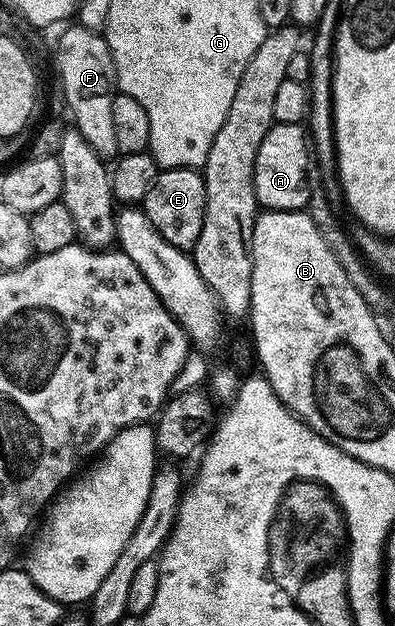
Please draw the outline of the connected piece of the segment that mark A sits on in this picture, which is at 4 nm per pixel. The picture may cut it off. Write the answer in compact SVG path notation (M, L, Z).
M274 123L263 138L259 154L255 154L255 194L262 209L274 212L295 212L304 209L309 202L311 171L311 144L307 132L299 124Z

